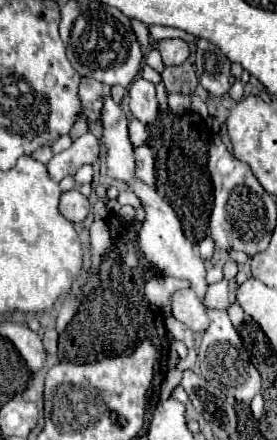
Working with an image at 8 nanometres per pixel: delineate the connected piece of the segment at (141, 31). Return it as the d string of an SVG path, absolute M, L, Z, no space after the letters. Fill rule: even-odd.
M133 19L133 21L131 21L131 27L133 27L135 35L137 35L137 41L139 41L145 49L149 49L151 41L149 41L149 31L147 31L147 27L145 27L143 23L139 23L137 19Z

